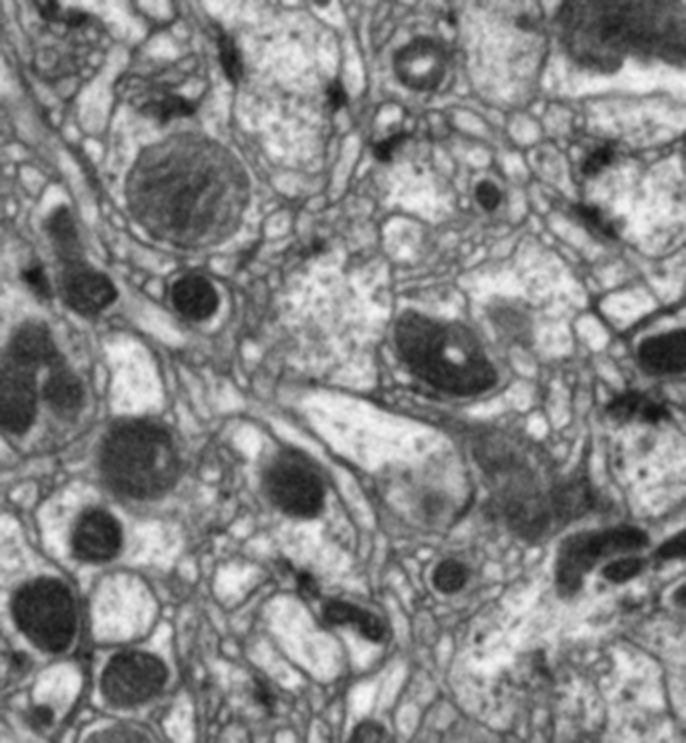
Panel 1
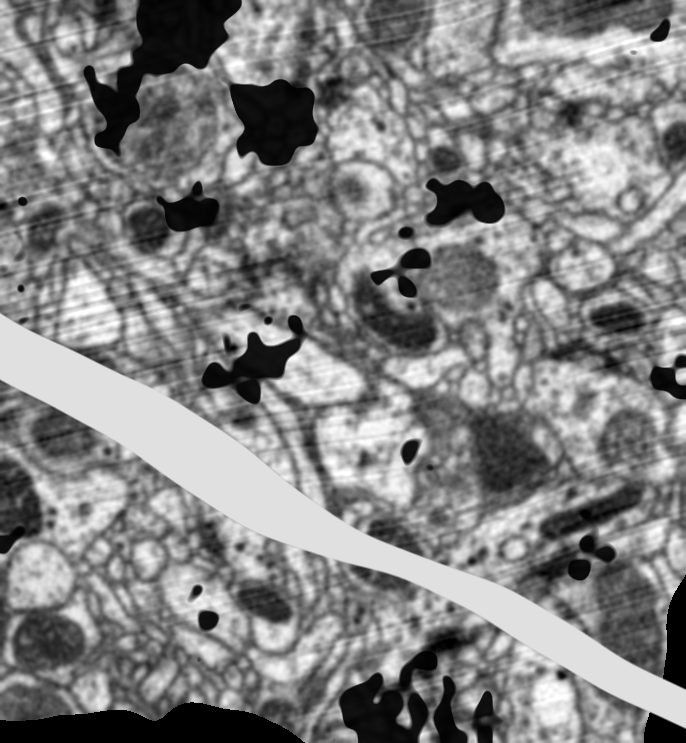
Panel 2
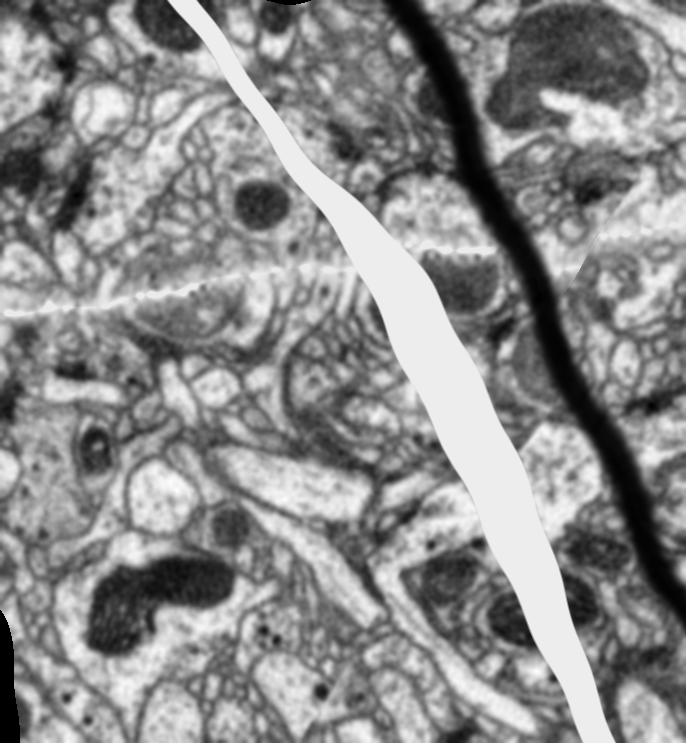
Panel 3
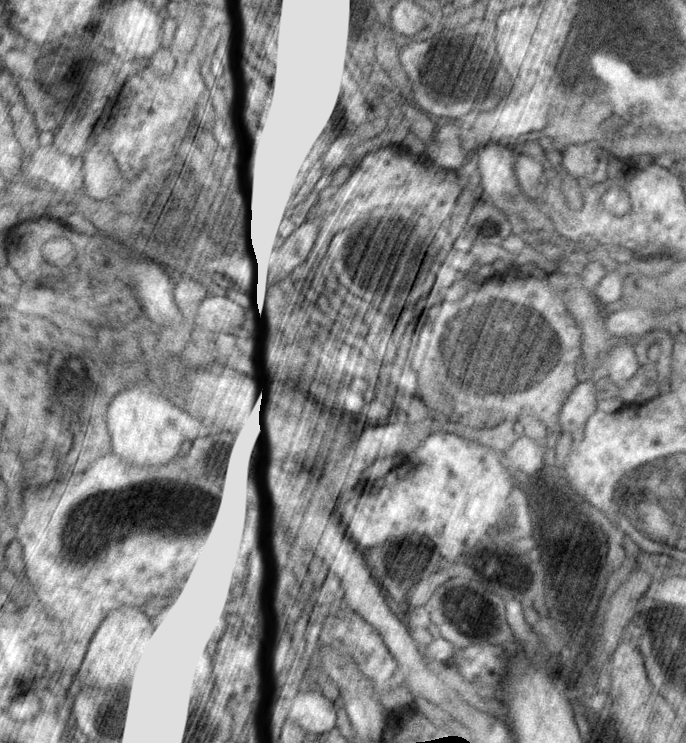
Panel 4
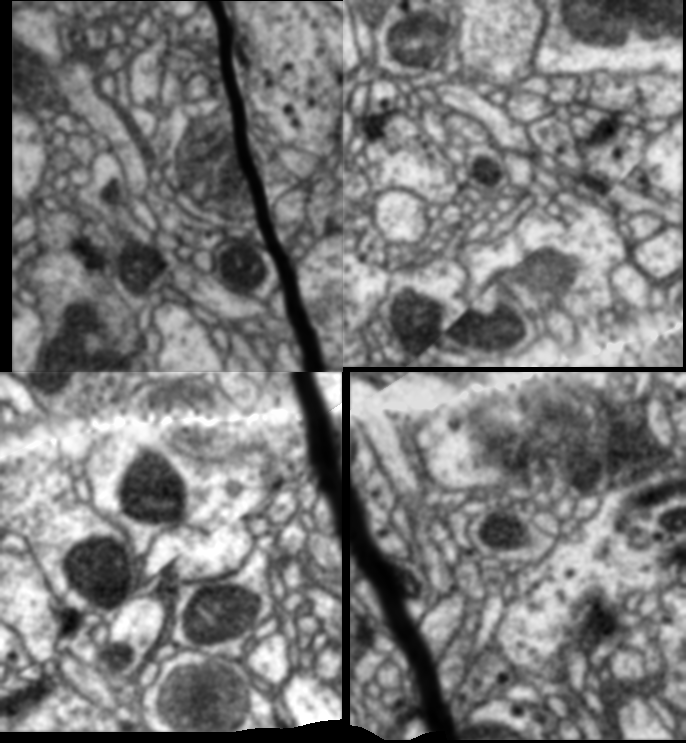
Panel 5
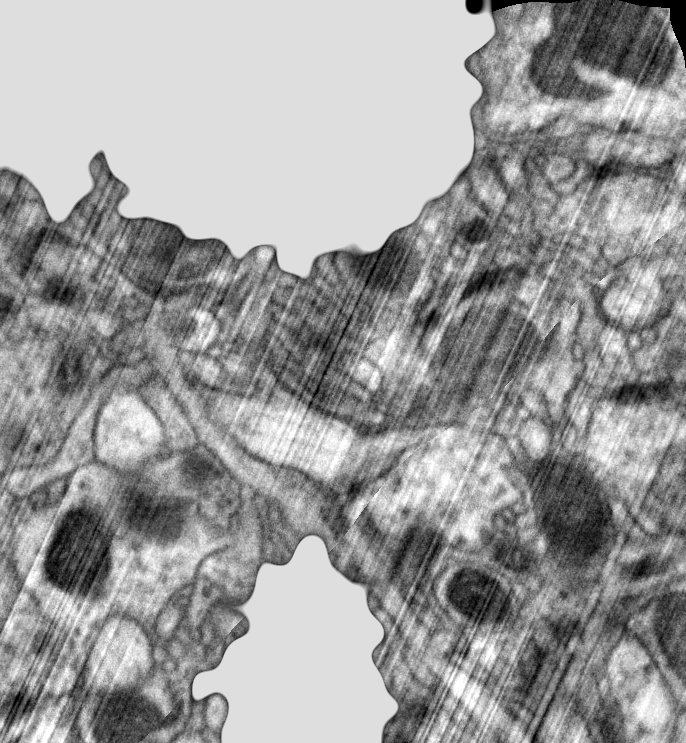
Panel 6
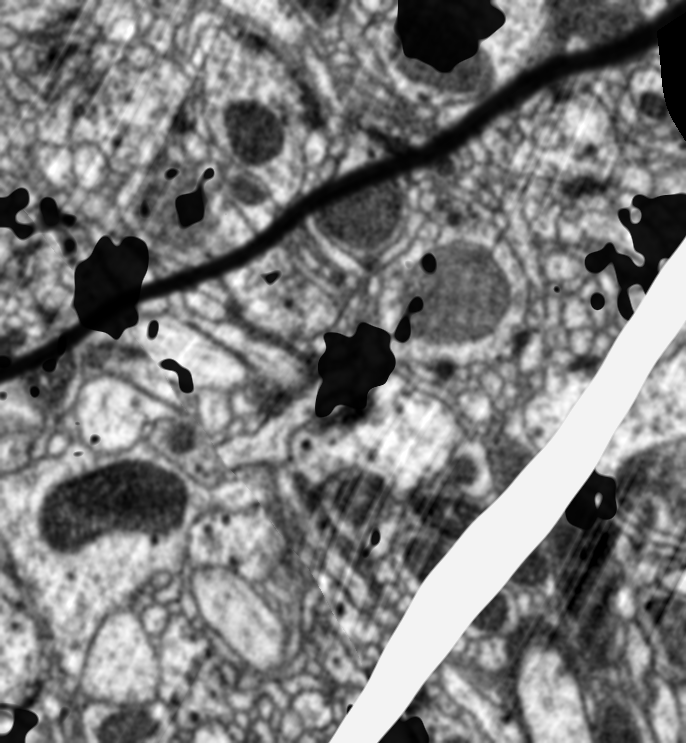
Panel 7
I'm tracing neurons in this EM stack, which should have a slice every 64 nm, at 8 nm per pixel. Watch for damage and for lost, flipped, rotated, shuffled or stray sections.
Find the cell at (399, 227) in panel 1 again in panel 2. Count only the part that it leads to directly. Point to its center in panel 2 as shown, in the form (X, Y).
(363, 190)

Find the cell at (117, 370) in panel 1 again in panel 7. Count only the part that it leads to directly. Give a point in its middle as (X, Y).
(112, 414)

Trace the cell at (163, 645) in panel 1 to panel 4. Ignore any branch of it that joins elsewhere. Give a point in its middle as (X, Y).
(196, 734)

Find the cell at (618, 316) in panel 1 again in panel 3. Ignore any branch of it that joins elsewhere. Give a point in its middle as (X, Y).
(647, 304)

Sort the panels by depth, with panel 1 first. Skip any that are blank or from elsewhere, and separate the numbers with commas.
1, 5, 2, 6, 3, 4, 7

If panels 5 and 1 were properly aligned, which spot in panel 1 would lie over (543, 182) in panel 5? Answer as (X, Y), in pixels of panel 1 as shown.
(539, 210)

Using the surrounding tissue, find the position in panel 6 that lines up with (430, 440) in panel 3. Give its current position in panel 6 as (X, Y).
(409, 398)

